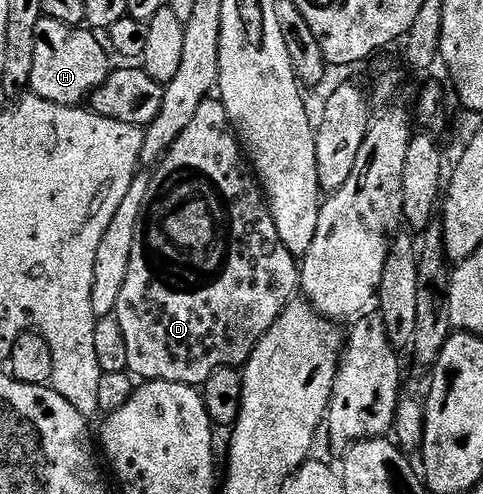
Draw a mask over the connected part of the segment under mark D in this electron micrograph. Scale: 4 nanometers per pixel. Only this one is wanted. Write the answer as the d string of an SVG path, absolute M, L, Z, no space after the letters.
M209 98L202 102L190 126L186 126L186 130L178 134L176 141L159 161L158 168L164 173L157 178L156 184L154 180L150 188L150 198L144 203L138 234L134 238L134 254L130 254L130 274L126 274L126 286L122 286L122 294L118 294L114 319L118 322L118 326L122 326L122 335L126 338L126 362L128 372L133 377L141 376L139 379L144 382L161 380L203 386L210 378L210 374L214 374L219 368L239 369L248 363L258 342L278 322L285 306L292 303L297 295L300 288L300 264L297 257L292 256L290 250L286 250L286 246L282 246L282 238L278 238L272 211L268 209L266 197L257 177L246 163L245 153L235 132L232 131L232 123L229 122L224 105L219 99Z

